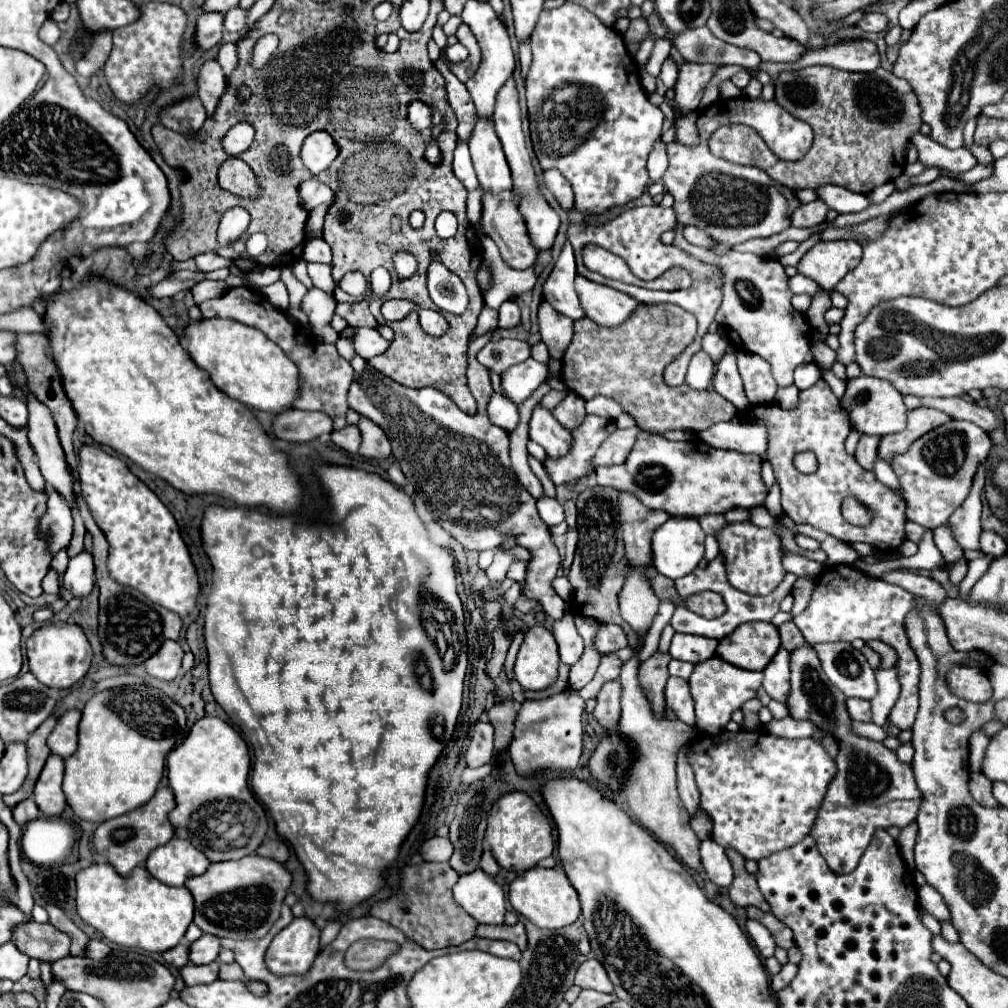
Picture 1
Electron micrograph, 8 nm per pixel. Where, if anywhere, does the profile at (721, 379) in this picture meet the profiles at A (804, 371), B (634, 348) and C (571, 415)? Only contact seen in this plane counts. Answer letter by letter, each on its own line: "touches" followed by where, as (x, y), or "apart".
A: apart
B: touches (726, 398)
C: apart

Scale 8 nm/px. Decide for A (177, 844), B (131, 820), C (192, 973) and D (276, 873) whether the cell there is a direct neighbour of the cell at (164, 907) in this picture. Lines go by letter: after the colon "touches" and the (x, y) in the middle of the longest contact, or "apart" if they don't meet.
A: touches (160, 880)
B: touches (119, 873)
C: apart
D: touches (193, 900)

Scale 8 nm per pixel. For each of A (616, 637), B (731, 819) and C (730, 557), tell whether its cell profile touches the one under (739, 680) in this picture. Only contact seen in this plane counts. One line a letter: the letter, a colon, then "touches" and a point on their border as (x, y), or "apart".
A: apart
B: touches (710, 734)
C: apart

